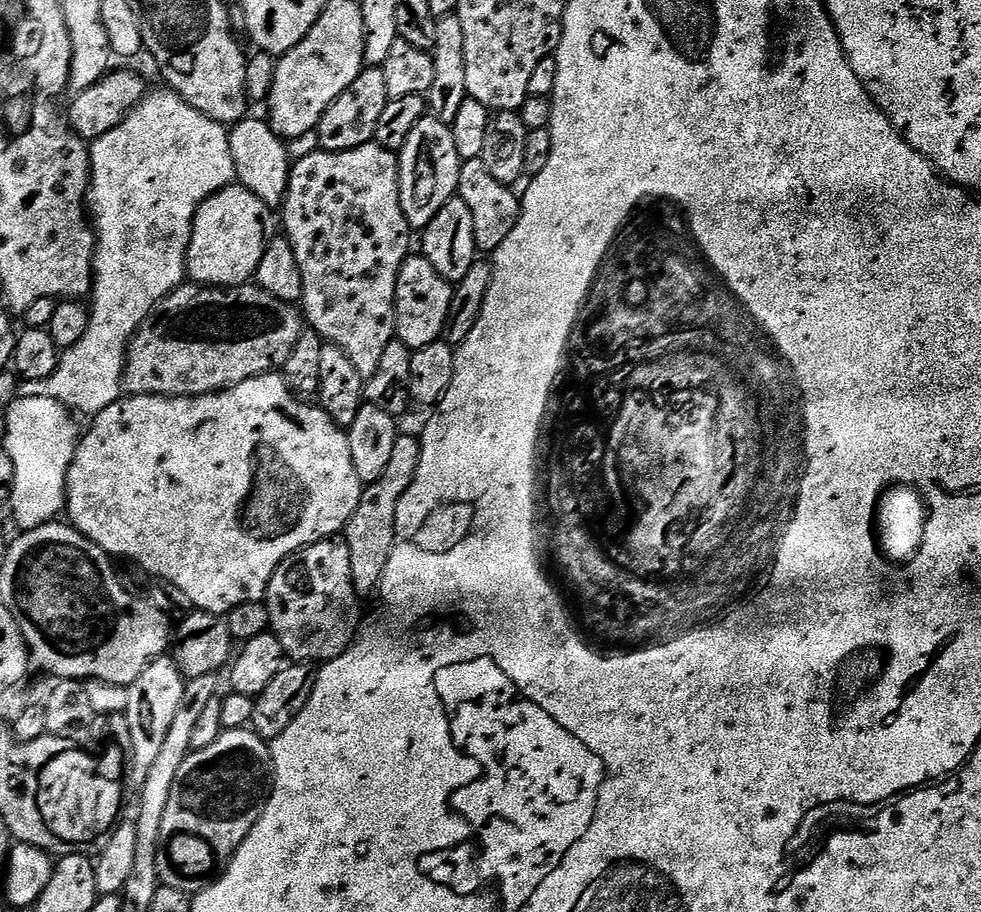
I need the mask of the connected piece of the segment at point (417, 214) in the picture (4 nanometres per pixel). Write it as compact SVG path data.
M425 114L410 130L410 138L398 153L400 161L400 197L402 210L413 229L423 230L428 223L457 195L460 186L460 165L458 146L454 146L451 127L438 122L430 114Z

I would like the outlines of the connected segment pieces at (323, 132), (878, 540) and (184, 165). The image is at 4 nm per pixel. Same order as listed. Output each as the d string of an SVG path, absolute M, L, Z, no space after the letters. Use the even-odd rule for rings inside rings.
M365 66L358 78L354 78L354 82L350 82L350 86L346 86L346 90L342 90L334 102L330 102L326 114L322 114L320 125L314 133L315 139L320 139L319 147L325 152L341 152L373 143L378 130L378 118L382 118L382 110L386 110L389 99L383 67Z
M888 480L888 484L884 484L884 488L880 488L880 492L876 492L876 500L872 500L872 520L868 520L868 536L872 536L872 553L876 555L876 560L880 560L880 564L884 564L884 568L902 568L908 563L909 559L918 554L921 543L926 538L926 526L928 525L928 492L924 492L924 488L920 488L920 484L912 484L912 480ZM888 540L908 540L904 544L904 552L895 552L888 545Z
M171 90L164 92L149 91L141 100L140 105L127 116L122 123L114 126L106 134L102 134L98 139L91 141L90 159L92 161L92 175L90 177L90 192L96 195L96 220L94 216L94 228L98 233L96 237L96 262L94 265L94 291L90 296L90 317L86 334L74 346L63 349L59 357L59 364L49 377L44 380L27 380L19 385L20 396L37 396L38 398L54 398L68 405L69 409L77 413L85 412L88 418L97 416L106 406L110 406L115 400L121 399L124 387L124 369L128 363L128 348L132 342L132 337L139 332L141 326L159 309L167 296L175 288L181 287L185 283L188 274L188 247L192 241L192 223L196 217L196 211L218 190L227 188L229 184L237 179L236 163L230 150L228 141L229 129L216 120L211 120L209 116L204 116L196 108L192 108L180 96Z

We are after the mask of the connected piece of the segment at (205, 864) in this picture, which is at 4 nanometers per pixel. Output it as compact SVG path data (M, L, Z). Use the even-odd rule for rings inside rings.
M251 727L229 728L221 731L220 737L210 746L189 751L182 762L182 770L163 819L163 843L166 845L166 860L173 864L188 880L211 882L228 868L238 846L254 830L262 818L272 796L274 769L272 767L272 745Z

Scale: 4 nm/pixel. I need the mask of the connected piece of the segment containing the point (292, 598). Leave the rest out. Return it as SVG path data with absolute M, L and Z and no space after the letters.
M329 538L319 540L317 544L312 544L308 548L301 548L294 555L287 556L276 567L276 573L270 578L266 603L268 605L269 625L285 637L293 636L294 639L301 640L300 648L310 659L327 662L335 660L337 656L347 652L348 647L354 643L358 635L358 629L362 624L362 616L360 620L359 614L356 613L358 597L352 581L352 566L348 545L344 543L343 539Z

